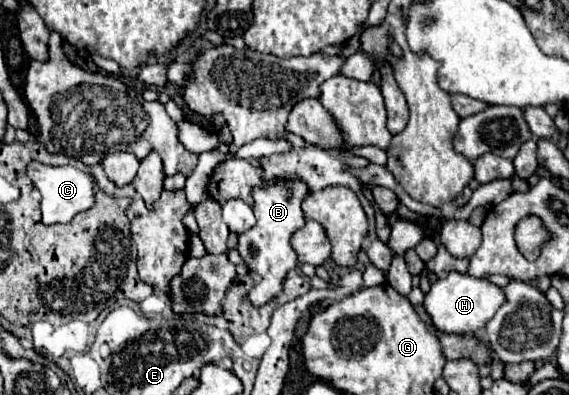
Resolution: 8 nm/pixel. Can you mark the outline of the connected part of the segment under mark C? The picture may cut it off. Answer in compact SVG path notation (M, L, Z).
M31 162L27 166L27 174L33 180L35 188L41 192L41 212L45 224L69 222L75 214L89 210L95 204L95 180L91 174L85 174L73 166L45 166L41 162Z

